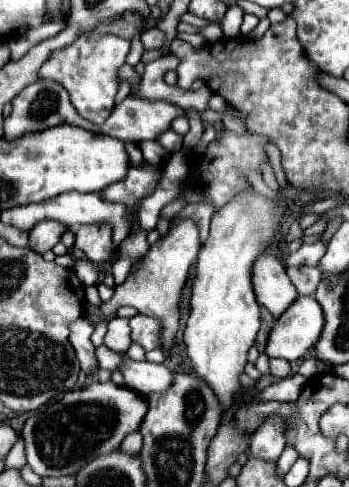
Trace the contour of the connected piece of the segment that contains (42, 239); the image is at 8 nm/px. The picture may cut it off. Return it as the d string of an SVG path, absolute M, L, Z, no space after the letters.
M53 220L39 222L35 226L35 230L29 232L29 248L35 250L37 254L51 250L59 242L63 230L65 230L65 226L59 222L53 222Z

